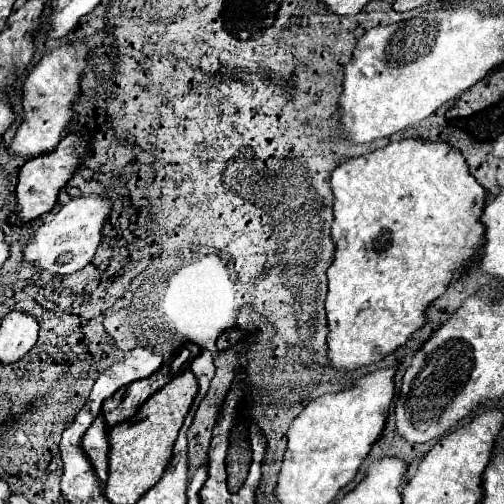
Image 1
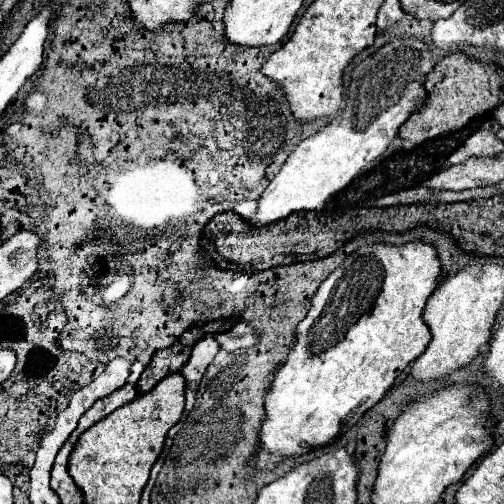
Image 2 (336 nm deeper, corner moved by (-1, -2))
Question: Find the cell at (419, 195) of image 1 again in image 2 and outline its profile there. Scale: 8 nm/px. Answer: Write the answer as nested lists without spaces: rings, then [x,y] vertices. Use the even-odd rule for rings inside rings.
[[[413,240],[411,244],[401,246],[375,242],[357,248],[321,282],[311,298],[311,308],[305,320],[297,324],[295,346],[291,348],[287,362],[277,370],[271,392],[265,398],[267,418],[259,430],[261,450],[255,458],[257,468],[273,468],[275,462],[285,456],[299,456],[311,446],[327,444],[337,434],[349,430],[365,410],[385,396],[397,376],[409,366],[409,362],[425,352],[431,340],[431,332],[423,320],[423,308],[433,288],[437,288],[439,278],[441,260],[437,250],[423,240]]]

